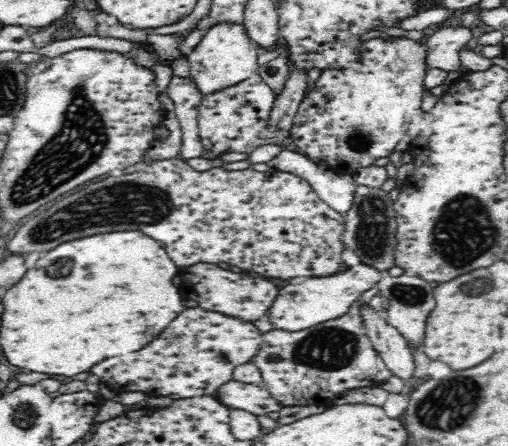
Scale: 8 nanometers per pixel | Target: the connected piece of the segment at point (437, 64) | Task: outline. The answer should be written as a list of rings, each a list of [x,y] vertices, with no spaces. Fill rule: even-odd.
[[[443,24],[425,38],[428,47],[427,70],[440,68],[448,73],[461,68],[459,52],[473,37],[471,28],[457,24]]]

